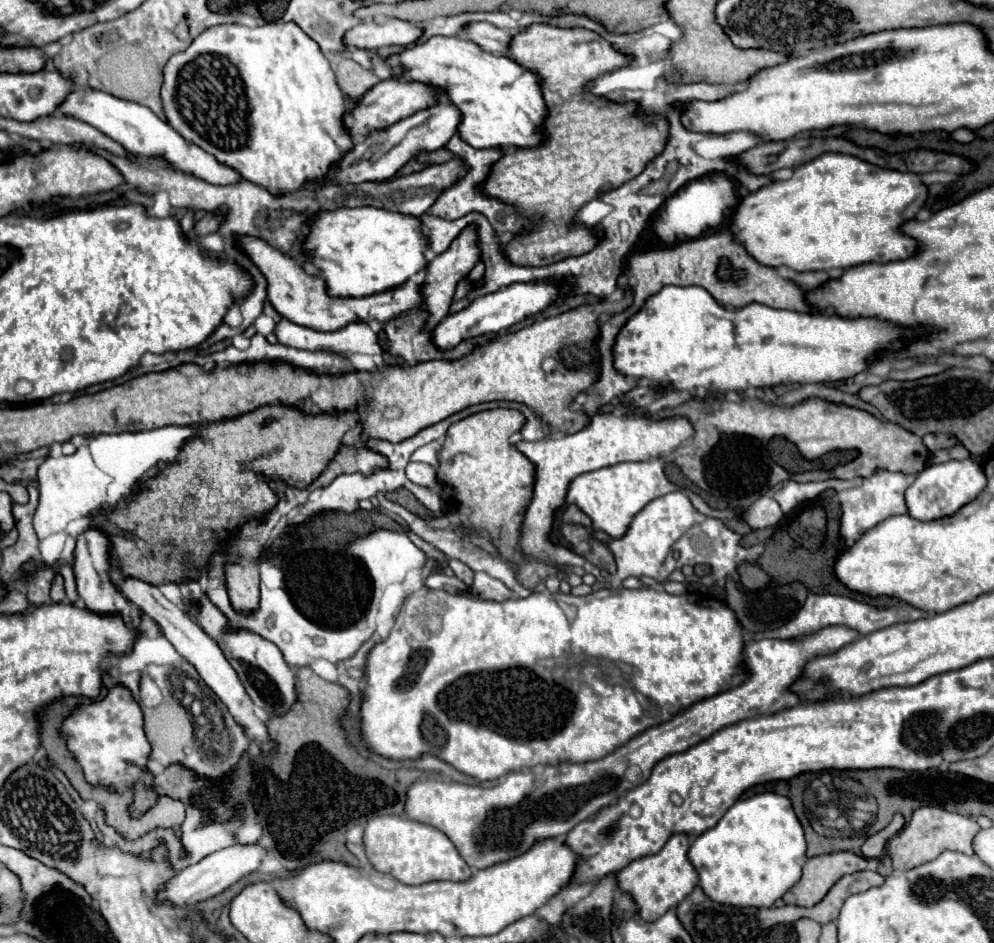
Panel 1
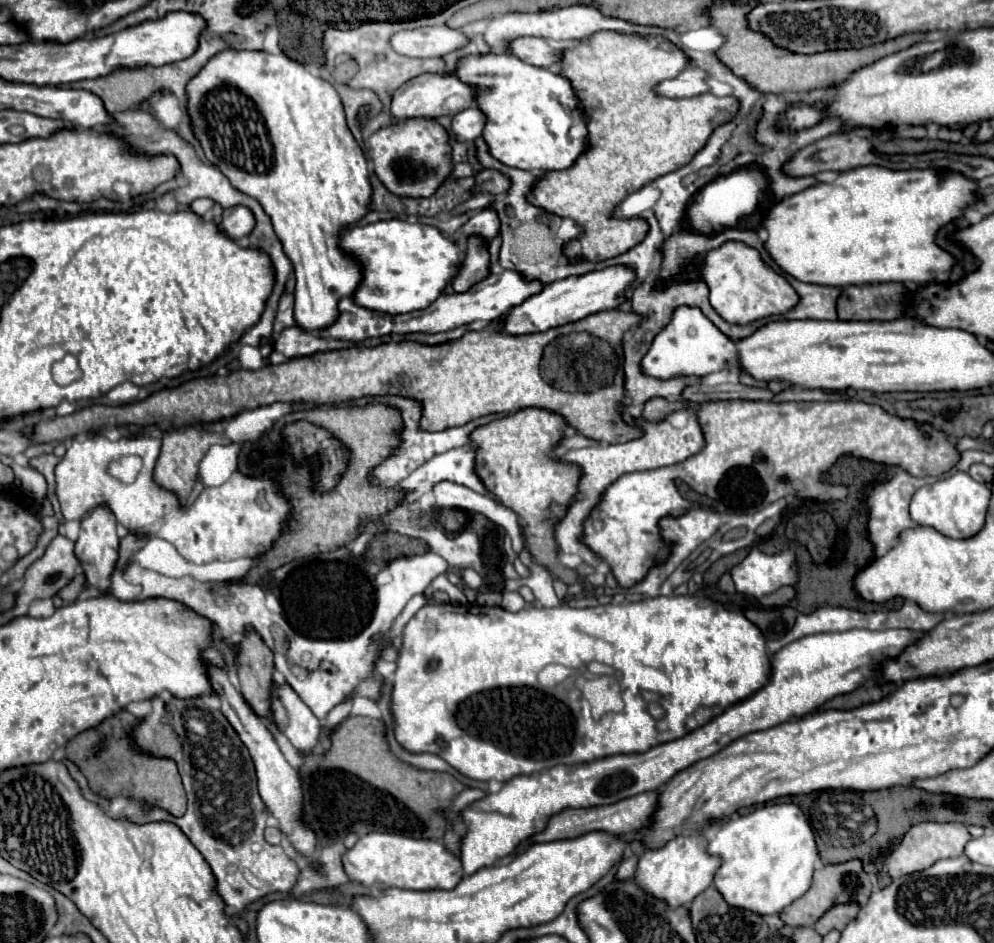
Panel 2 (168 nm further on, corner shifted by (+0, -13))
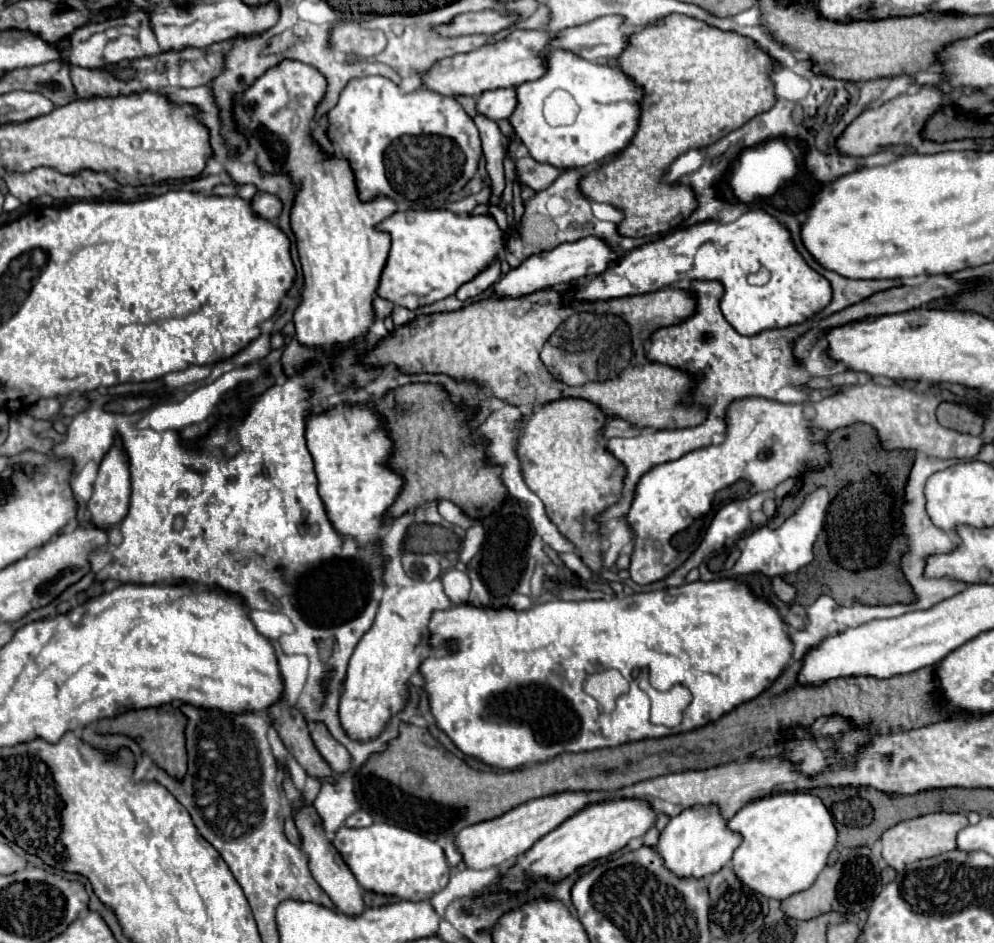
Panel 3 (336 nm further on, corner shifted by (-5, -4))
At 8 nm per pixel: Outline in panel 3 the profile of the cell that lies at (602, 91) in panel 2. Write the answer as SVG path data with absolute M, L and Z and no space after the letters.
M673 14L657 26L649 26L641 32L631 34L629 46L619 56L619 66L645 90L639 130L633 142L619 154L615 162L609 162L599 170L593 170L581 180L581 190L587 198L595 202L609 202L621 208L625 214L625 220L619 224L621 234L641 238L669 232L671 228L677 228L691 216L691 212L697 208L693 190L683 182L665 182L663 174L669 170L671 162L677 160L681 154L699 146L715 144L715 140L721 140L731 130L737 130L753 116L773 108L775 84L769 76L775 72L777 62L747 36L719 30L691 16Z

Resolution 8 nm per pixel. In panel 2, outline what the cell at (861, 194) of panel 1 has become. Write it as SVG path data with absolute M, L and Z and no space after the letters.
M876 165L838 174L833 171L816 174L815 178L822 183L812 185L792 197L784 197L766 213L762 225L768 231L768 241L764 247L784 273L804 283L832 287L886 281L924 285L928 281L942 282L947 279L954 259L934 243L934 237L942 225L956 219L960 211L964 211L976 199L974 181L954 171L890 171Z

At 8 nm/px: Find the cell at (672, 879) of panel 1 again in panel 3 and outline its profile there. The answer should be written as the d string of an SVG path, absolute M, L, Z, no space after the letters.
M715 804L707 806L689 806L681 814L673 816L669 824L663 828L659 838L659 854L665 860L665 866L677 876L695 876L705 878L713 872L719 872L733 856L735 848L741 844L741 836L729 830L727 820L719 814Z

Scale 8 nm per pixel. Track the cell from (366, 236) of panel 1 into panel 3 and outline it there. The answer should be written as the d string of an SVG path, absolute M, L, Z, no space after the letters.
M451 210L395 212L377 228L389 232L393 240L377 294L409 310L455 294L461 284L467 284L497 260L507 246L507 238L511 238L511 228L501 230L491 214L459 216Z

